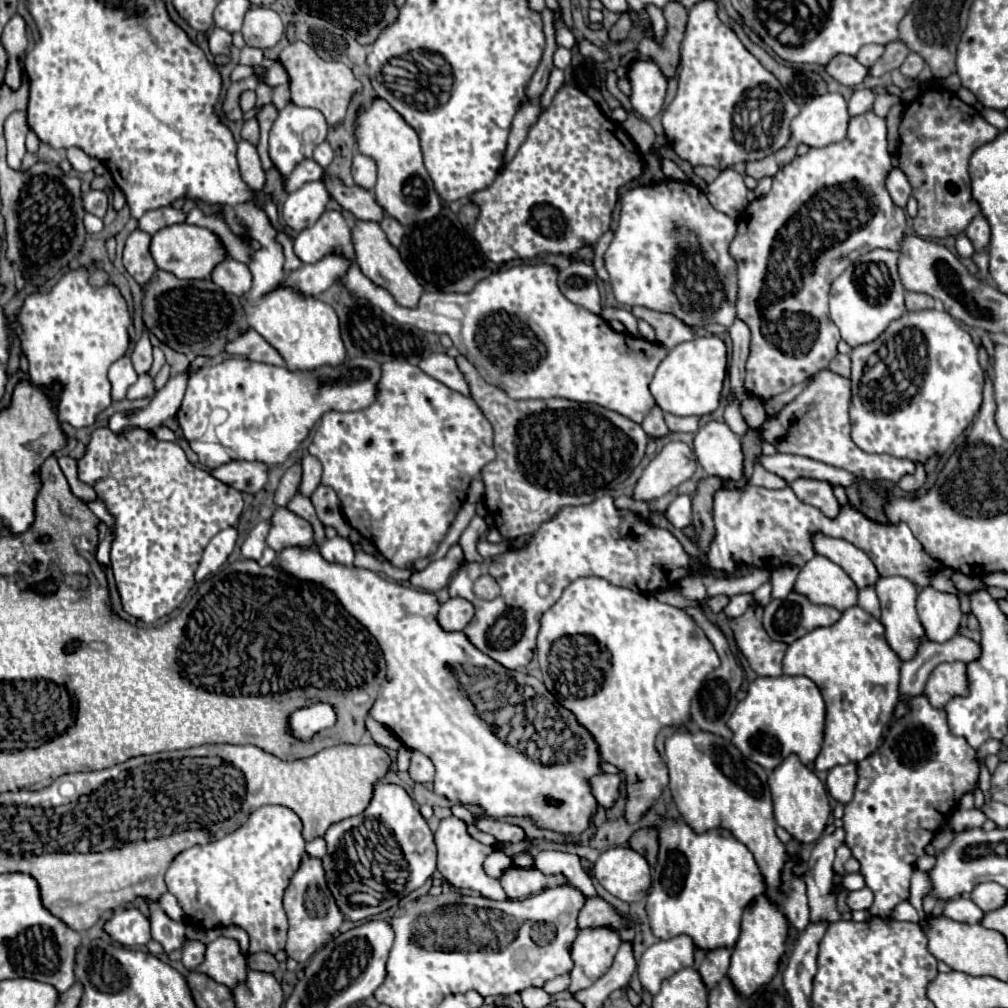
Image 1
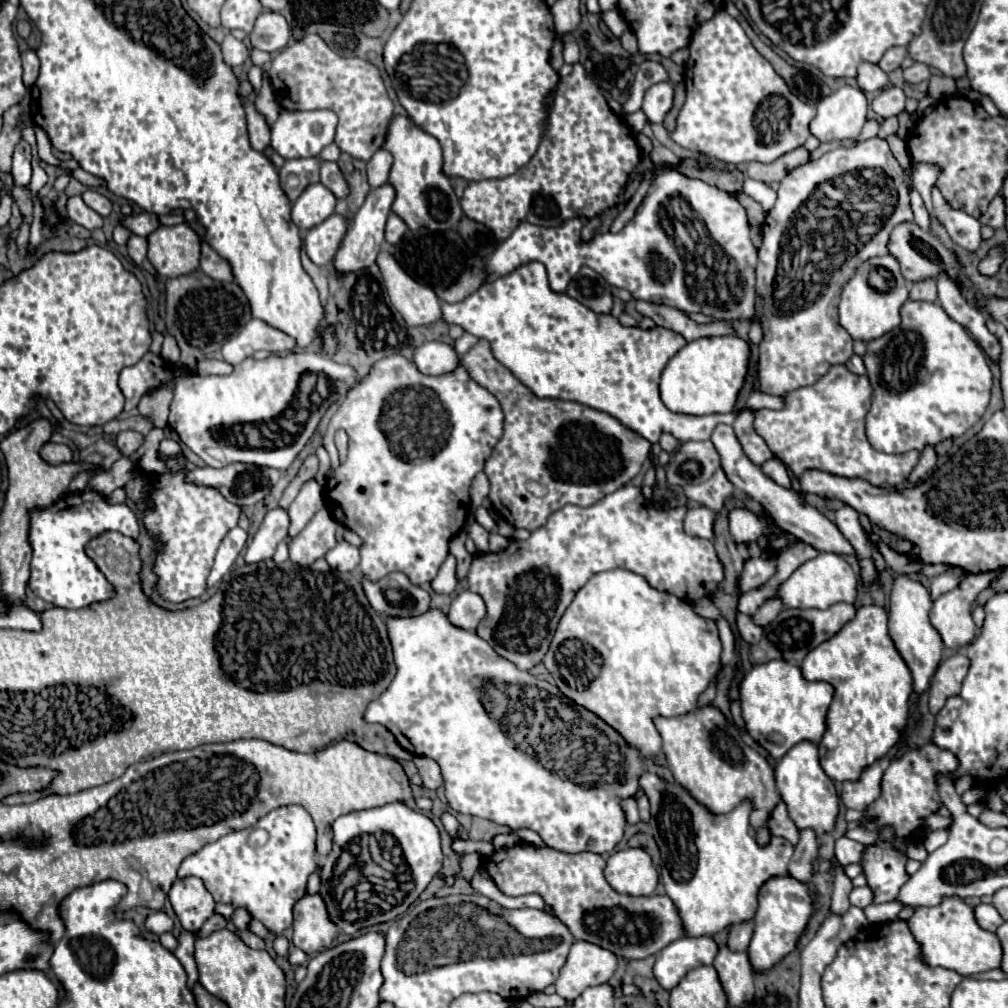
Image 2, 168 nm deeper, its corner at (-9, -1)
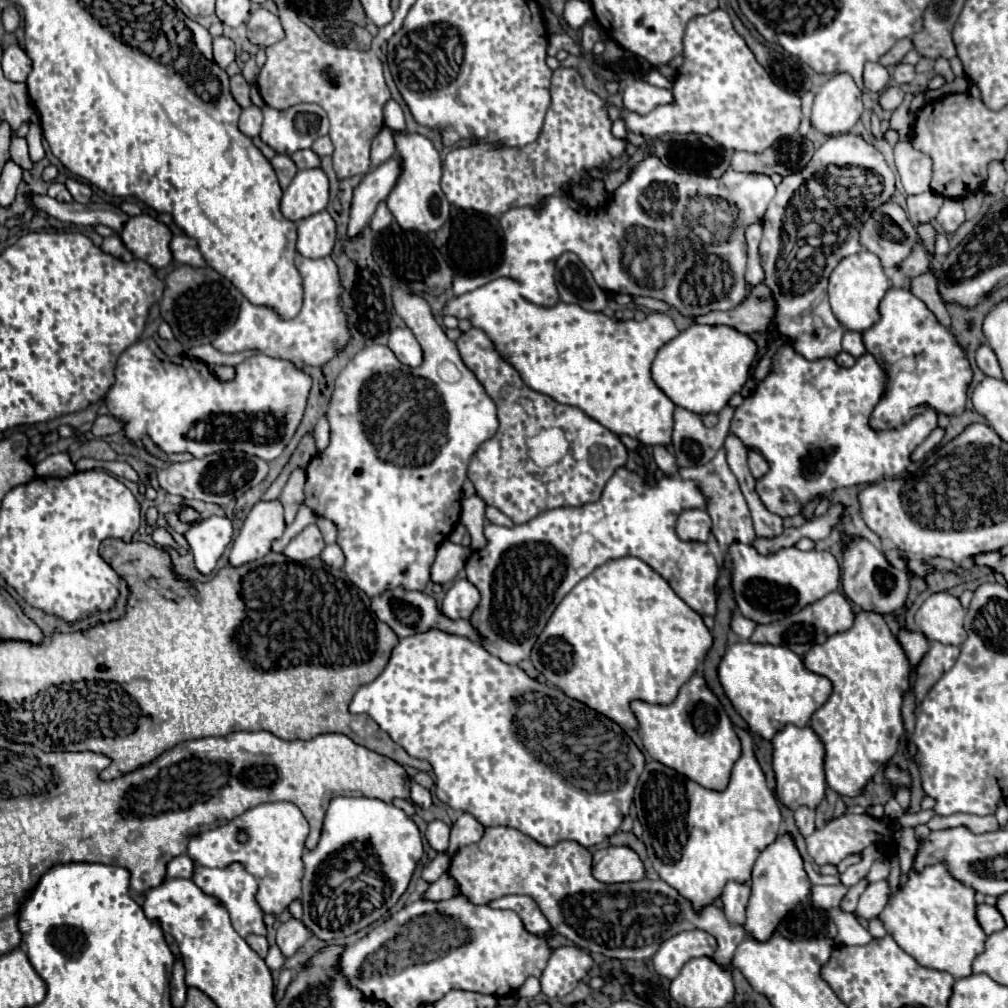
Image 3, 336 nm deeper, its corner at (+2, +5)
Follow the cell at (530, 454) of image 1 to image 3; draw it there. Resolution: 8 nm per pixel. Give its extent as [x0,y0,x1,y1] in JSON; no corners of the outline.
[455,328,627,524]

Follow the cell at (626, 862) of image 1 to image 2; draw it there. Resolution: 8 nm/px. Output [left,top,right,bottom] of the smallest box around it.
[604,848,658,896]

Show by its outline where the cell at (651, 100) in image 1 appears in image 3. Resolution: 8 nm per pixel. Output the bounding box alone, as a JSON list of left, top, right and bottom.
[623,80,673,114]

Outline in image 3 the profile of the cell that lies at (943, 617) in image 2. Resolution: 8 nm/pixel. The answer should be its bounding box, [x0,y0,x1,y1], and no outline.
[915,592,967,646]

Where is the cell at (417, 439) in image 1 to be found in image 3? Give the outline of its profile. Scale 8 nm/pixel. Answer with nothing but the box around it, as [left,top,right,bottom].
[305,286,499,598]

